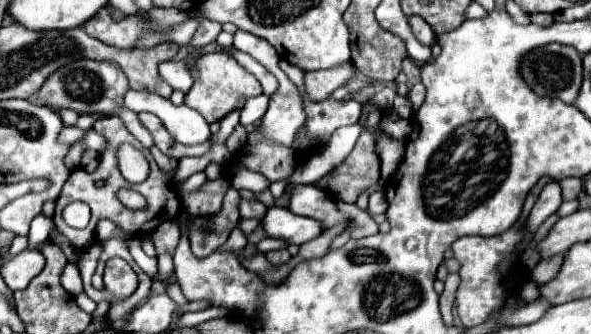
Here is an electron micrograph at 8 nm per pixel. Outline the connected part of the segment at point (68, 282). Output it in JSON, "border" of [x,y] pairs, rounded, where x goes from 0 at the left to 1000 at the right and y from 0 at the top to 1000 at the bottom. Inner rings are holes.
{"border":[[[113,790],[107,820],[103,820],[103,850],[113,874],[120,874],[124,886],[140,874],[140,850],[137,850],[137,826],[134,826],[134,802],[130,790]]]}

